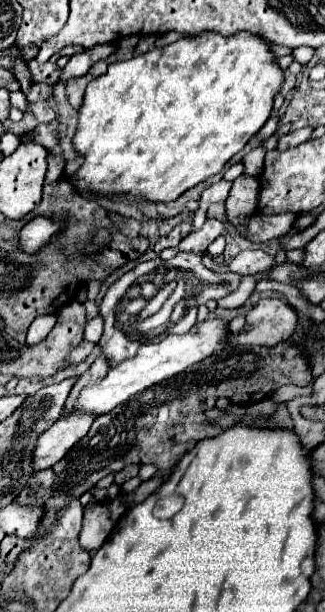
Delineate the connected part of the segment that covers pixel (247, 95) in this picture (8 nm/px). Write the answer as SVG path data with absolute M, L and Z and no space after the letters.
M204 31L196 37L182 37L166 47L154 47L142 55L136 55L128 61L116 61L108 65L108 71L94 79L88 89L86 89L86 97L84 103L80 107L80 115L78 115L78 129L74 135L74 149L84 155L84 163L82 167L72 175L72 179L76 181L76 185L80 189L94 189L94 191L104 191L104 193L126 193L130 195L130 199L142 199L142 201L174 201L178 199L186 189L202 183L204 179L216 175L228 161L232 155L236 155L260 129L262 125L268 121L270 113L272 113L272 105L274 105L274 97L282 91L282 83L284 83L284 71L278 65L278 57L272 53L272 43L256 33L248 33L248 31L238 31L230 37L218 33L218 31Z

